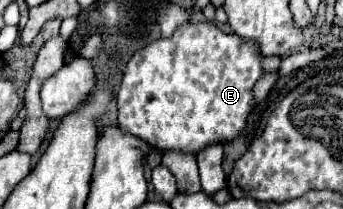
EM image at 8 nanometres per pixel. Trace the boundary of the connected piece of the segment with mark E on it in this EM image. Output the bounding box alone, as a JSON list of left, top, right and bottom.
[118,22,262,154]

